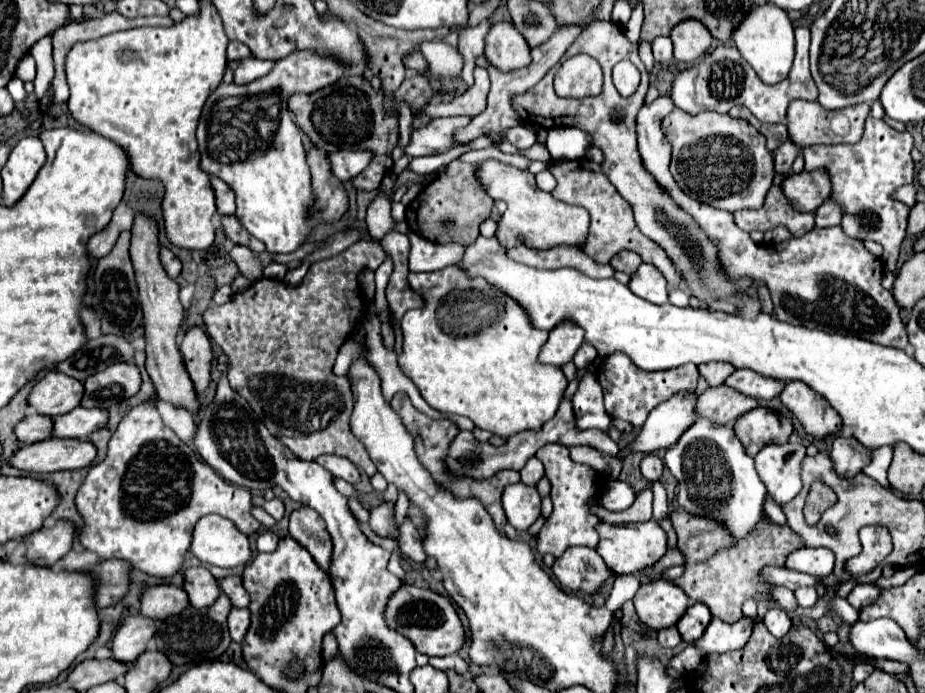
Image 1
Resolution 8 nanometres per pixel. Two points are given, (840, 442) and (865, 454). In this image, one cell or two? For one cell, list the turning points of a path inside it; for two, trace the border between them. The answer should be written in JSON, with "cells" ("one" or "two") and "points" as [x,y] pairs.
{"cells":"one","points":[[856,446]]}

